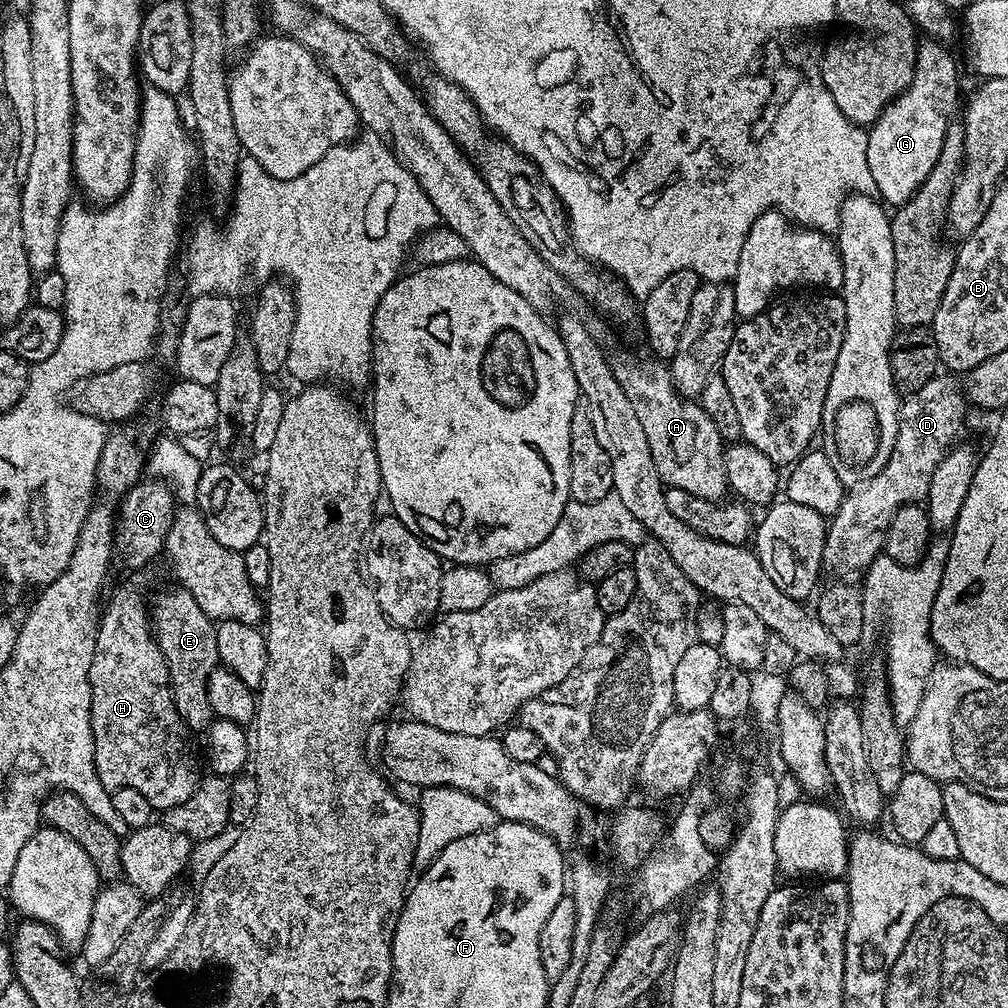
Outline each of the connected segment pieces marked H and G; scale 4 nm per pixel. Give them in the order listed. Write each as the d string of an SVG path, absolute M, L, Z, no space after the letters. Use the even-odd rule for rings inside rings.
M120 588L112 596L108 609L103 609L96 629L94 658L90 662L90 722L94 734L94 766L102 786L110 790L138 790L150 802L153 810L173 808L195 790L202 779L196 752L192 749L193 733L182 722L174 706L168 667L159 644L156 643L150 608L136 592Z
M929 38L921 39L919 41L919 43L917 43L917 46L916 46L916 65L914 66L914 78L910 82L910 86L906 86L906 90L903 92L902 95L895 96L894 99L891 102L889 102L888 105L882 110L882 114L877 118L876 123L871 125L871 127L869 127L867 129L868 145L866 146L866 162L870 166L870 178L874 178L874 182L876 183L876 186L875 186L875 189L874 189L875 195L877 197L879 197L879 199L881 201L883 201L883 203L885 205L888 205L888 206L899 206L901 204L905 204L905 202L907 202L907 200L910 199L910 197L914 193L916 193L916 191L918 190L918 186L922 186L922 182L926 182L926 178L930 174L930 170L934 170L934 162L938 162L938 154L942 154L942 142L946 138L946 130L948 129L948 125L953 123L953 120L954 120L955 116L952 116L952 115L955 114L956 107L958 107L959 104L960 104L960 107L961 107L961 104L962 104L962 98L961 98L961 102L960 102L960 68L959 68L958 65L956 65L956 60L955 60L954 57L952 57L952 52L950 50L950 48L951 47L945 46L943 43L940 43L937 40L932 40L932 39L929 39Z

